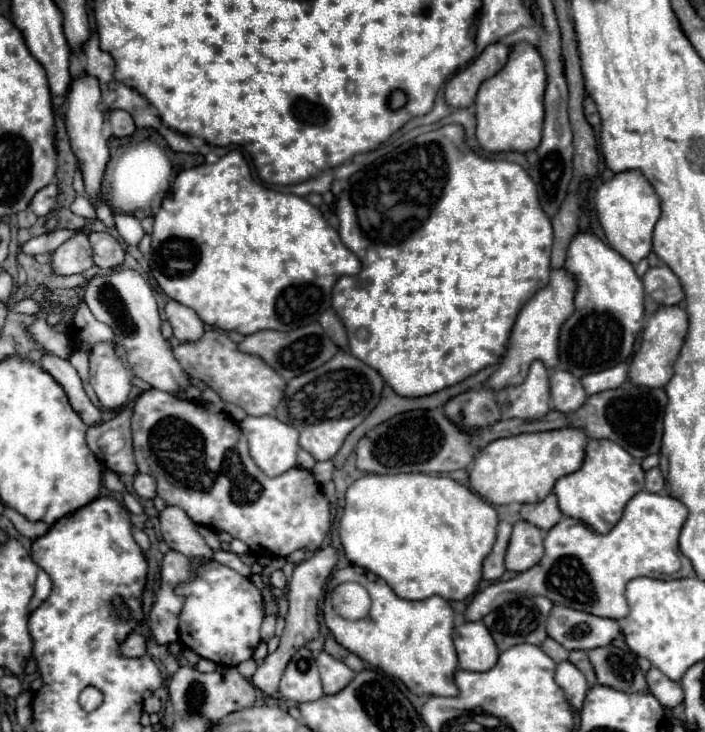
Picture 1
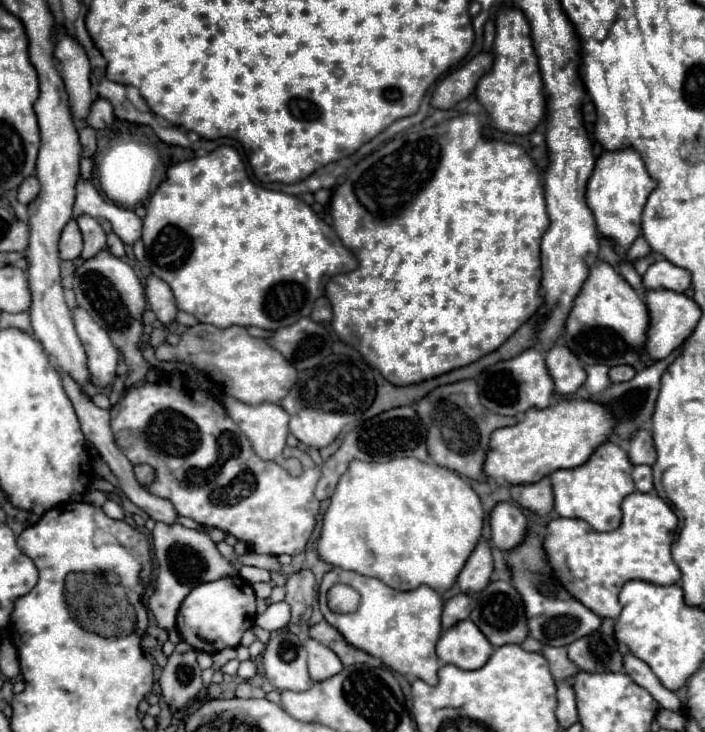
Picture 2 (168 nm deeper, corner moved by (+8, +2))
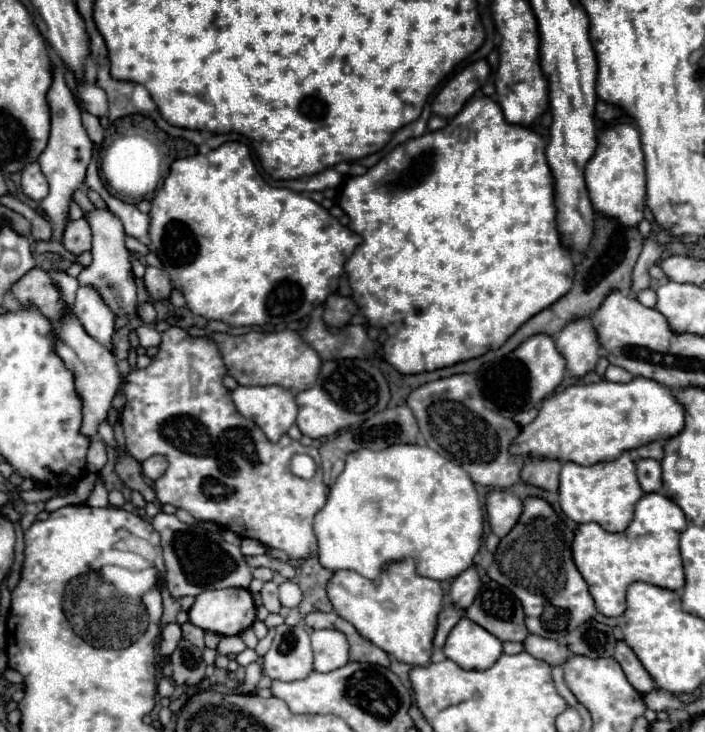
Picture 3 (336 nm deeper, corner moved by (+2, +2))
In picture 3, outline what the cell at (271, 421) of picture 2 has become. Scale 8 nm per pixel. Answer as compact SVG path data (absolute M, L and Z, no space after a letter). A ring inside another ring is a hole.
M277 385L237 387L233 391L233 403L243 417L253 419L255 415L255 425L259 425L271 443L277 443L295 423L295 397Z

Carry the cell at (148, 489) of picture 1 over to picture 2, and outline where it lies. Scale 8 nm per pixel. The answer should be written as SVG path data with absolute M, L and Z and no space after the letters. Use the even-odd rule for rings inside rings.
M137 465L135 467L135 477L141 485L151 485L153 479L155 479L155 473L153 473L153 467L151 465Z

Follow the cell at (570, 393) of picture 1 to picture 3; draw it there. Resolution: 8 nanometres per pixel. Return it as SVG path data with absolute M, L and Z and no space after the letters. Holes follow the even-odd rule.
M571 321L563 331L555 335L557 351L567 363L571 377L581 379L597 365L599 343L595 341L595 329L587 321Z

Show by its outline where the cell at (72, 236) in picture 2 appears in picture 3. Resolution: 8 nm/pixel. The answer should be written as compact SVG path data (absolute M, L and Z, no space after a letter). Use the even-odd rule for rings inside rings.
M77 219L67 223L63 233L63 247L77 257L85 251L91 251L91 227L87 219Z

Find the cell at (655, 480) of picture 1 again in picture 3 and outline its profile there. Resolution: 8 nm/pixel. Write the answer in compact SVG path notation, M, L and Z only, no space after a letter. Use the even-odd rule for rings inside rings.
M639 459L635 465L641 489L645 493L661 491L661 463L655 459Z

